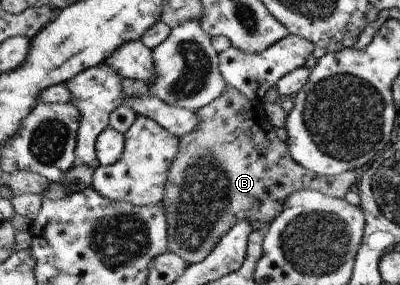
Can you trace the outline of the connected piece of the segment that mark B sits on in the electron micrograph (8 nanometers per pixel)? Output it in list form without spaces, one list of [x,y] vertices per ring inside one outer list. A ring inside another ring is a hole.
[[[227,85],[225,93],[218,100],[197,111],[201,125],[193,133],[180,138],[180,153],[169,172],[165,199],[161,205],[165,207],[169,221],[168,251],[178,254],[187,266],[204,261],[220,239],[240,221],[272,224],[283,212],[288,197],[294,193],[315,189],[328,196],[344,198],[352,185],[358,184],[358,179],[362,178],[360,169],[337,177],[325,177],[299,165],[291,157],[286,143],[277,137],[276,129],[268,122],[264,112],[265,107],[260,99],[249,101],[238,90]]]

